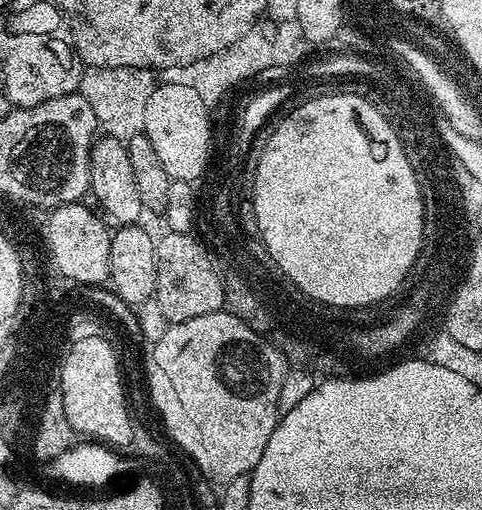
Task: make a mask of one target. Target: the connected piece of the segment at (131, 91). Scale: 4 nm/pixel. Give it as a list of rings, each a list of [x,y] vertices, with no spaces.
[[[93,68],[83,75],[79,91],[92,108],[101,129],[107,135],[125,142],[142,132],[148,98],[156,87],[153,76],[153,71],[146,68]]]

